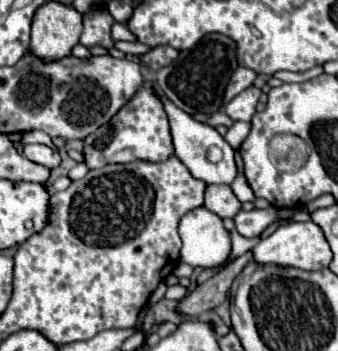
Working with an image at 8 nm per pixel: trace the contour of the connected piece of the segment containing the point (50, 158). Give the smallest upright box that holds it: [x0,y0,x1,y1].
[23,145,61,169]

